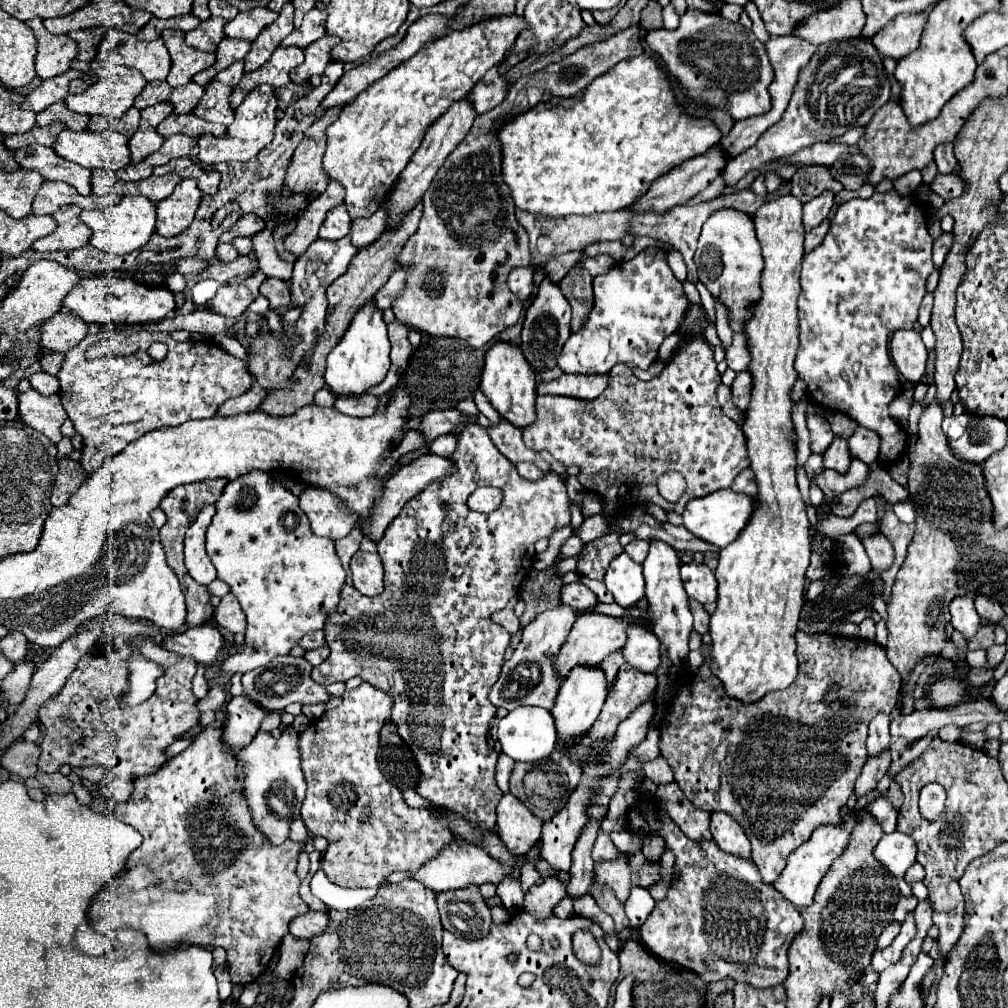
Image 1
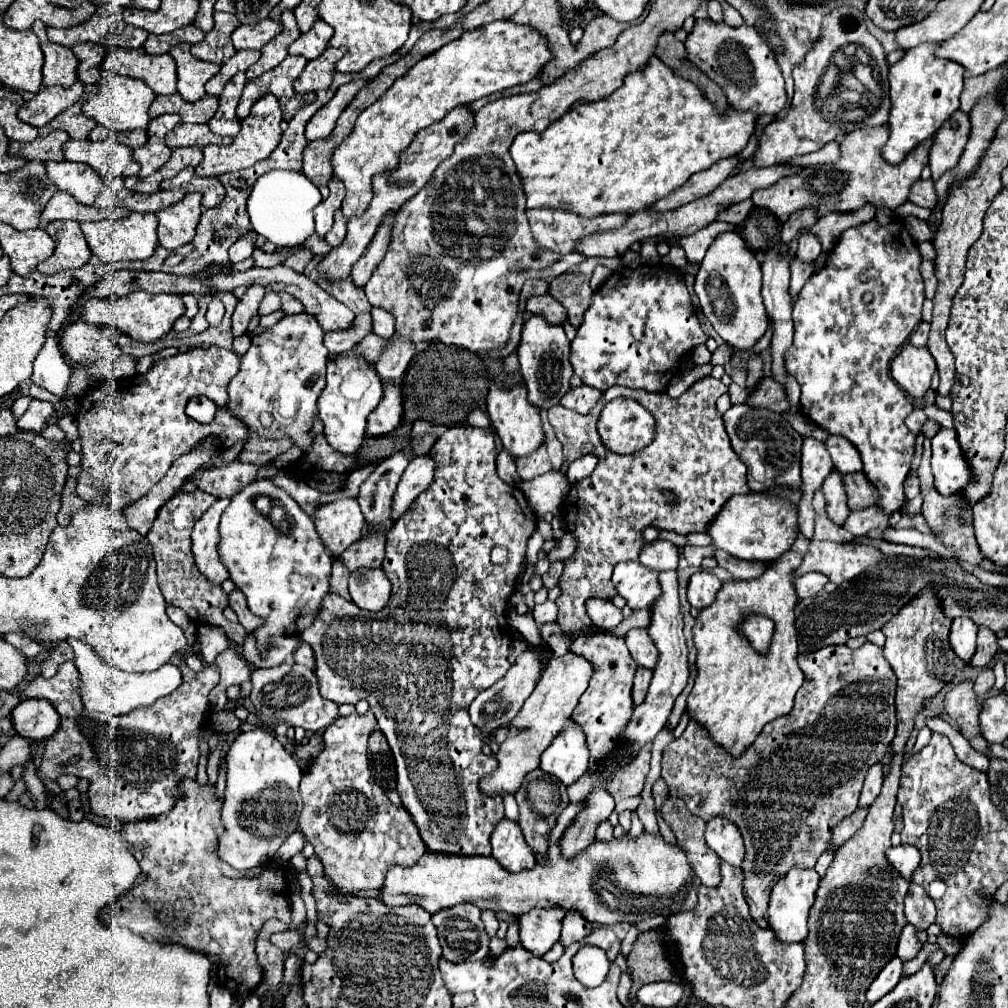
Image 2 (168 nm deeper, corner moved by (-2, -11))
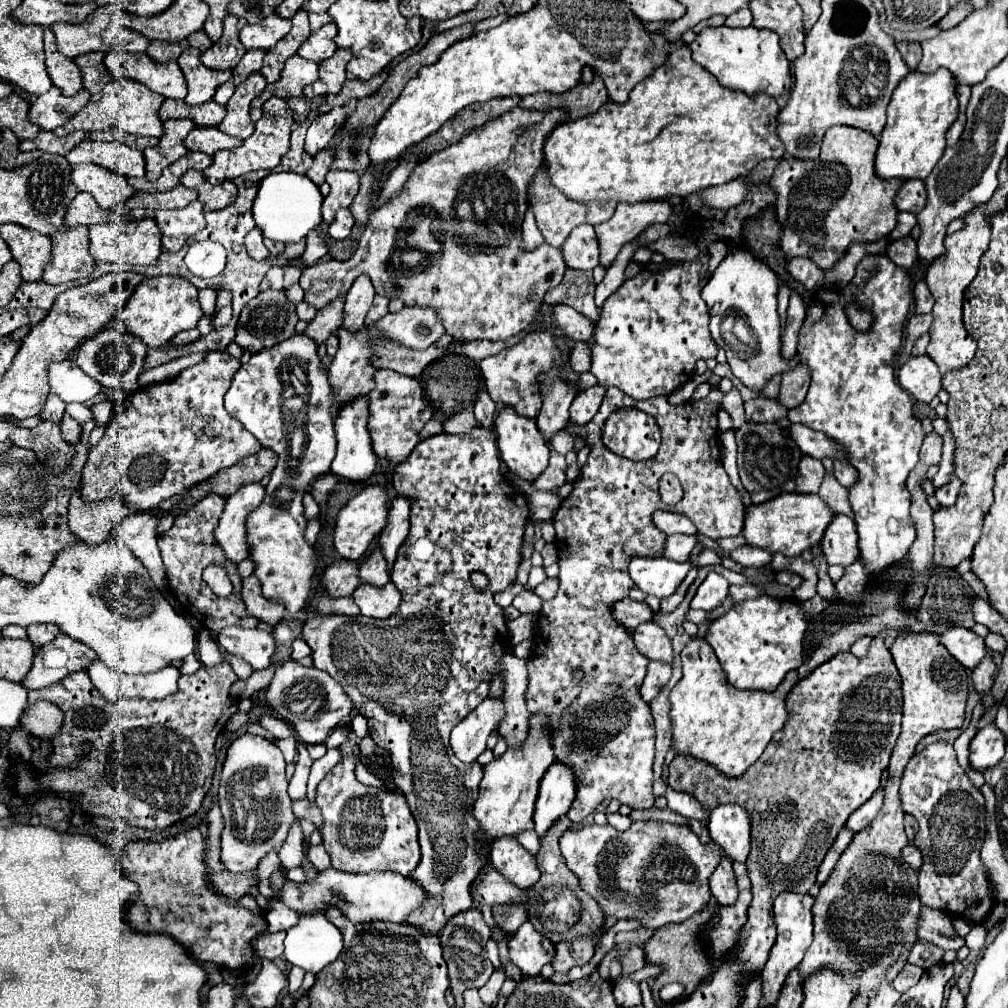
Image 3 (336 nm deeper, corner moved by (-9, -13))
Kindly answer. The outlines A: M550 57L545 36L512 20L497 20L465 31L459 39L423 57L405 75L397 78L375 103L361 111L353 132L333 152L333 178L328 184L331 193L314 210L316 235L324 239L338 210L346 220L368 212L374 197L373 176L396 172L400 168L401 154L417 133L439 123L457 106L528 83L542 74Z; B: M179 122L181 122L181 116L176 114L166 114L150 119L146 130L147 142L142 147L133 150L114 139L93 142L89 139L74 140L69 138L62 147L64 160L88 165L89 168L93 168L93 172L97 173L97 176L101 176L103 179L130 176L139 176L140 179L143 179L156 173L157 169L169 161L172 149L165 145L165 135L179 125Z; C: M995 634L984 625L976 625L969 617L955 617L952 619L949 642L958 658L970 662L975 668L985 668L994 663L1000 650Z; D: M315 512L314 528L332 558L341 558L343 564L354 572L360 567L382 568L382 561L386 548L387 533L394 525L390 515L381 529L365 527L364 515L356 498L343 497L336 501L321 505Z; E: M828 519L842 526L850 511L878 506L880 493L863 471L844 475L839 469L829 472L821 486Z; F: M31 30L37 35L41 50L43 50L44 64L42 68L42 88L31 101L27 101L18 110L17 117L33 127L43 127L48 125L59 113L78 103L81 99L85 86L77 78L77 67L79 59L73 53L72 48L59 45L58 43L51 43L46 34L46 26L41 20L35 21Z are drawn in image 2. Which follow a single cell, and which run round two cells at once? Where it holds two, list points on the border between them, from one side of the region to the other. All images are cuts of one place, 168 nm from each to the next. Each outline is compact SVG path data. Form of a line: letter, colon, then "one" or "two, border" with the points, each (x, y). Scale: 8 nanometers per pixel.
A: two, border (333, 178), (336, 178), (345, 189), (344, 202), (339, 207), (340, 209)
B: two, border (132, 150), (132, 158), (139, 166), (138, 175)
C: two, border (978, 626), (975, 650), (970, 661)
D: two, border (365, 528), (362, 535), (340, 557)
E: two, border (843, 474), (842, 481), (847, 497), (847, 507), (850, 510)
F: two, border (77, 81), (68, 88), (60, 85), (42, 86)

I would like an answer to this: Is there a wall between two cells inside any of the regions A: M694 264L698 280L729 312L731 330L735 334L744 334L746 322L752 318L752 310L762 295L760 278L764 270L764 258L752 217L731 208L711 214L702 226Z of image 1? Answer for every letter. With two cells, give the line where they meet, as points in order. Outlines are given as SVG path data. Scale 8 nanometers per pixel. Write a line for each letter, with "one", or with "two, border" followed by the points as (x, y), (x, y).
A: one

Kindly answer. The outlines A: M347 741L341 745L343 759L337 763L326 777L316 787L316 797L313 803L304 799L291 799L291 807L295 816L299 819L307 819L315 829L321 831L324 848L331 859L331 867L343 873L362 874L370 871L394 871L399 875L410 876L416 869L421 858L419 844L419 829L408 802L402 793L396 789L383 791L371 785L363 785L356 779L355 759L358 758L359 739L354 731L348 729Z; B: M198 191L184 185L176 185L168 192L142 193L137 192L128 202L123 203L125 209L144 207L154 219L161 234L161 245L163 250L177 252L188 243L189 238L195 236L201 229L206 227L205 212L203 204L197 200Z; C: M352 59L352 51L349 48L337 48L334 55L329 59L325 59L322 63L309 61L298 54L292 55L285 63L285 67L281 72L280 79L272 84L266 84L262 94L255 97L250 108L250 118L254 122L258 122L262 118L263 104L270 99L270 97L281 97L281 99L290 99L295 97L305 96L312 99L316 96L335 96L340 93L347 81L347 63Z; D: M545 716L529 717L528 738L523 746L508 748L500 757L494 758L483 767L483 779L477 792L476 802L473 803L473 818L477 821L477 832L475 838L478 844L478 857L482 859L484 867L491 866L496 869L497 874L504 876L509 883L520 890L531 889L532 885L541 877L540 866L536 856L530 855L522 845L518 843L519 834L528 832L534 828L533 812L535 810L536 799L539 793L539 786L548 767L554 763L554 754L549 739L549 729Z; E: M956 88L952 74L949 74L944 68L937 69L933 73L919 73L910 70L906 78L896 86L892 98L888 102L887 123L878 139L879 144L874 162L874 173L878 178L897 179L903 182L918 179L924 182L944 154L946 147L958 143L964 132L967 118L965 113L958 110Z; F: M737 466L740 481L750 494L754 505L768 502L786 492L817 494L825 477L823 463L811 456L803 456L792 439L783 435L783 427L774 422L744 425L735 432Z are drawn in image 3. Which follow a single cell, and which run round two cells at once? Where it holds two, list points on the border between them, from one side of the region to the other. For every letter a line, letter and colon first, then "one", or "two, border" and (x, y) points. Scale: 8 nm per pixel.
A: two, border (315, 801), (321, 812), (321, 830)
B: two, border (196, 200), (188, 202), (181, 208), (157, 209), (150, 215)
C: two, border (319, 63), (318, 77), (302, 90), (303, 95)
D: two, border (516, 838), (498, 838), (488, 848), (490, 864)
E: two, border (958, 110), (945, 133), (947, 145)
F: two, border (802, 455), (797, 464), (794, 477), (795, 491)

